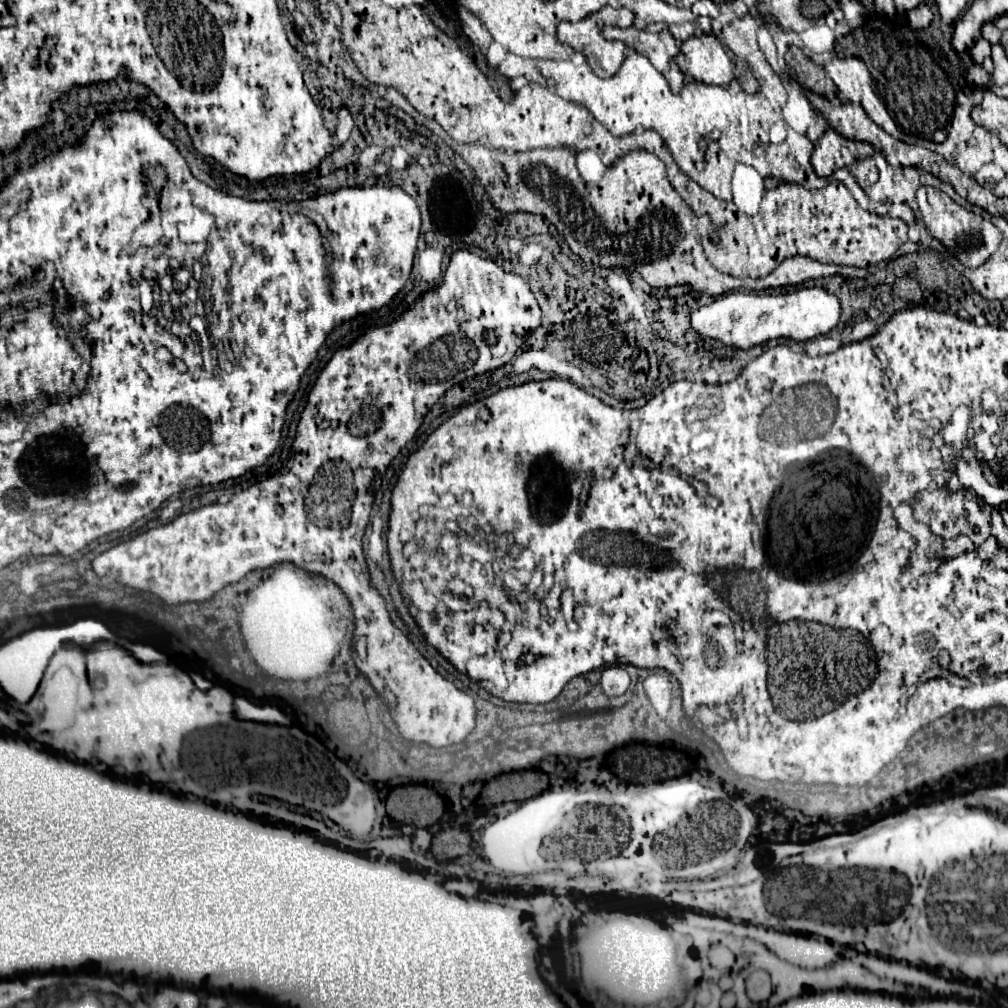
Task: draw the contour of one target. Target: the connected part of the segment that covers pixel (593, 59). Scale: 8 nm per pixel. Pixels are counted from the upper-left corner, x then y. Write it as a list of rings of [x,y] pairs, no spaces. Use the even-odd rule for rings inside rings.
[[[602,8],[600,12],[594,12],[592,16],[586,16],[584,20],[572,24],[572,22],[562,22],[558,26],[558,40],[572,46],[576,52],[582,52],[590,64],[590,68],[600,76],[600,78],[610,78],[614,76],[620,66],[624,64],[624,50],[626,46],[622,42],[610,42],[606,38],[602,38],[602,28],[604,26],[618,26],[618,28],[630,28],[634,24],[634,14],[626,8]]]

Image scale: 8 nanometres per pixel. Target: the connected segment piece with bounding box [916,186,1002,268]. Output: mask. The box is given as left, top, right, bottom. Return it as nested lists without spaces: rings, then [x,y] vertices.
[[[922,186],[916,192],[916,202],[918,202],[918,208],[922,212],[922,218],[924,218],[928,232],[934,238],[938,238],[966,268],[978,268],[980,264],[984,264],[992,256],[992,252],[996,252],[996,248],[1002,240],[1000,228],[996,228],[992,222],[984,220],[982,216],[976,216],[970,210],[958,206],[942,190],[932,188],[932,186]]]

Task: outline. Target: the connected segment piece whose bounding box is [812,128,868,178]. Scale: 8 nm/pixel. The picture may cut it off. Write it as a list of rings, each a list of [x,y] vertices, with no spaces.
[[[826,130],[818,146],[812,154],[812,166],[818,176],[828,178],[840,168],[852,166],[856,160],[860,160],[868,150],[860,142],[852,142],[844,136],[840,136],[836,130]]]

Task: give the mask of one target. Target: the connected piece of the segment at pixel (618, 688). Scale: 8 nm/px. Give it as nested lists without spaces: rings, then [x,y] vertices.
[[[612,666],[602,672],[600,686],[606,696],[622,696],[630,688],[630,676],[622,666]]]

